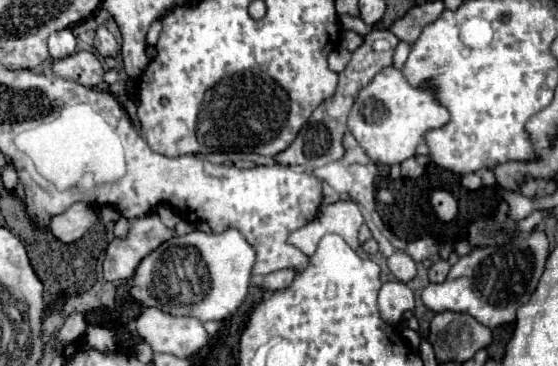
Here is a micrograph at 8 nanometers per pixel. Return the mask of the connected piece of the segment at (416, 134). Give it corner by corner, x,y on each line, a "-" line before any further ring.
387,66
359,92
349,114
349,132
373,162
391,166
415,156
415,148
423,142
425,132
441,128
447,120
449,112
435,100
431,90
413,88
401,70

